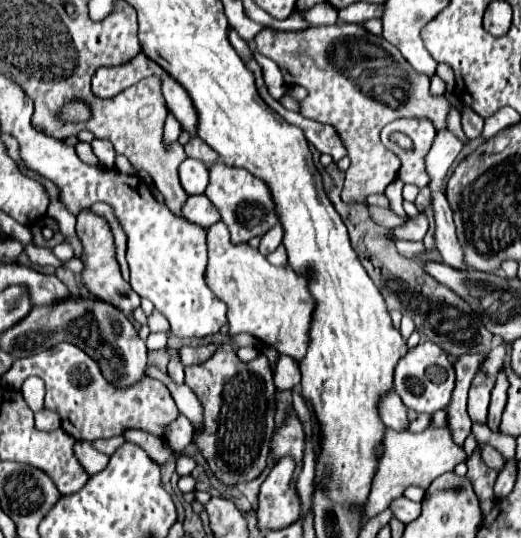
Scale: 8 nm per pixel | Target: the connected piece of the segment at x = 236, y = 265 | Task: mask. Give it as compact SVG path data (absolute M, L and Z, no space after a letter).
M223 221L215 223L207 231L209 265L207 265L207 285L213 293L227 303L229 335L249 333L301 361L307 353L307 331L311 327L311 315L315 309L315 299L309 293L309 275L297 273L291 265L275 267L257 249L243 245L233 245L229 241L229 231Z

